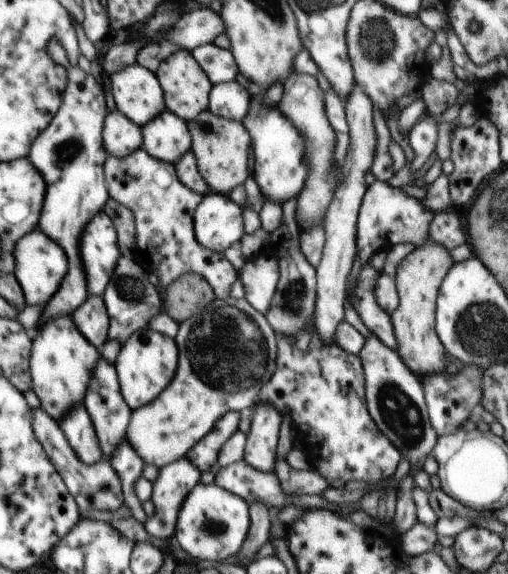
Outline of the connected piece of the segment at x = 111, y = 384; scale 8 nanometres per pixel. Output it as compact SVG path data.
M101 357L88 383L84 403L93 427L99 437L99 445L105 460L109 461L113 452L123 443L128 423L131 421L132 409L126 404L120 392L120 383L116 367Z

